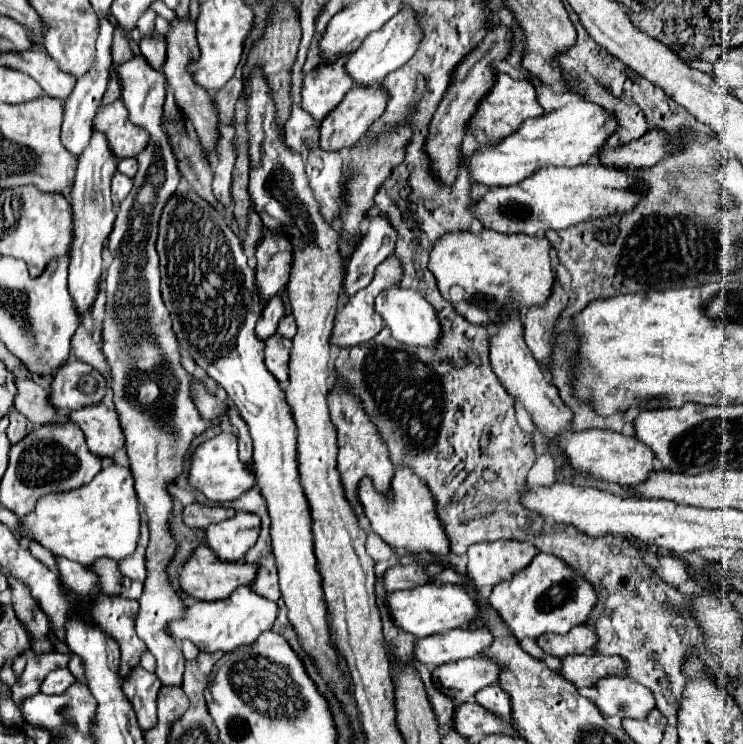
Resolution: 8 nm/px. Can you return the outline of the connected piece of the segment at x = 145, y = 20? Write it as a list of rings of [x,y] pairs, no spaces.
[[[150,8],[147,9],[138,20],[138,30],[141,35],[150,35],[155,29],[156,14]]]

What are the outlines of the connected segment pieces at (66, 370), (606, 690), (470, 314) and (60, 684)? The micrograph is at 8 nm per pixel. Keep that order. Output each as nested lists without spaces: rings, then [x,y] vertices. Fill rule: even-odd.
[[[80,361],[59,368],[51,382],[51,392],[49,392],[49,402],[53,404],[53,408],[75,410],[81,406],[99,404],[101,398],[105,396],[105,378],[93,371],[93,367]],[[85,374],[93,374],[97,380],[97,390],[91,394],[85,394],[78,388],[80,378]]]
[[[625,676],[601,678],[595,688],[599,696],[593,704],[603,716],[641,718],[645,716],[645,712],[653,710],[653,694],[645,686]]]
[[[481,230],[479,234],[467,234],[467,232],[447,232],[443,234],[429,252],[429,264],[427,268],[437,278],[437,288],[441,296],[453,304],[453,308],[469,322],[473,324],[495,324],[505,316],[505,312],[521,310],[525,314],[525,308],[529,304],[541,304],[545,296],[549,296],[549,288],[553,286],[553,266],[549,258],[549,240],[527,236],[527,234],[499,234],[493,230]]]
[[[59,668],[47,674],[45,682],[41,684],[41,692],[45,694],[61,694],[75,682],[75,676],[69,672],[69,668]]]

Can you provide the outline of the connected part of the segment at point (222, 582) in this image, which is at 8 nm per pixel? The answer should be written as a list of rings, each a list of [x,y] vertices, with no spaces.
[[[199,544],[193,554],[187,558],[183,568],[179,570],[179,586],[185,594],[193,596],[195,600],[221,600],[221,596],[229,596],[237,586],[249,584],[255,576],[255,568],[251,564],[239,564],[239,562],[221,562],[213,556],[213,550],[209,550],[205,544]]]

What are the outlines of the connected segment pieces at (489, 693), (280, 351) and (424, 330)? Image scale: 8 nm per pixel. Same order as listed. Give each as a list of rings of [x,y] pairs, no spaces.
[[[495,684],[489,688],[483,688],[481,692],[477,692],[475,696],[477,704],[483,706],[485,710],[501,716],[501,718],[509,718],[511,716],[511,708],[509,708],[509,696],[505,696],[505,692],[501,692],[501,688],[497,688]]]
[[[271,336],[265,342],[265,364],[269,372],[281,382],[287,384],[287,366],[289,366],[289,352],[291,352],[291,340],[283,336]]]
[[[401,286],[383,290],[375,298],[375,310],[383,318],[387,328],[391,330],[393,338],[403,342],[403,344],[409,344],[409,346],[435,346],[439,336],[441,336],[441,328],[437,324],[437,316],[435,316],[433,306],[417,290],[401,288]]]

